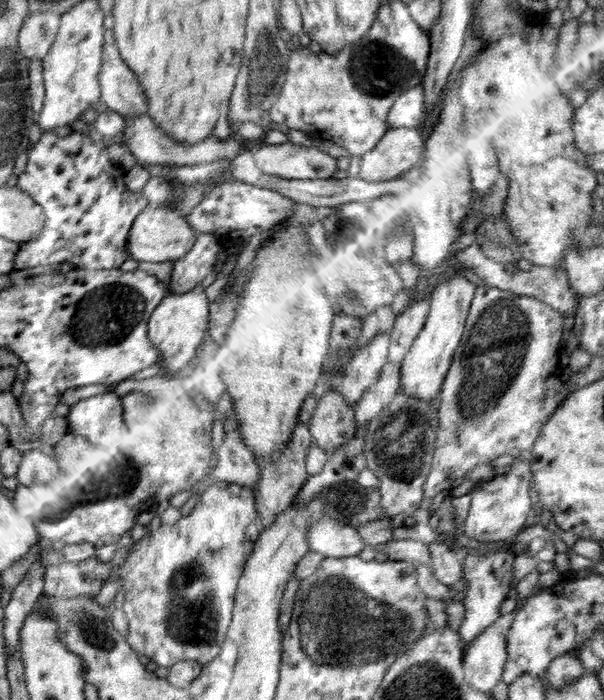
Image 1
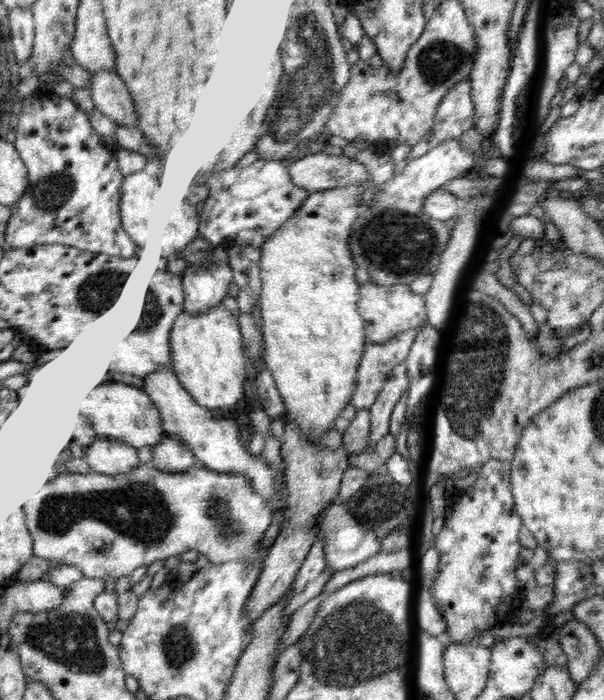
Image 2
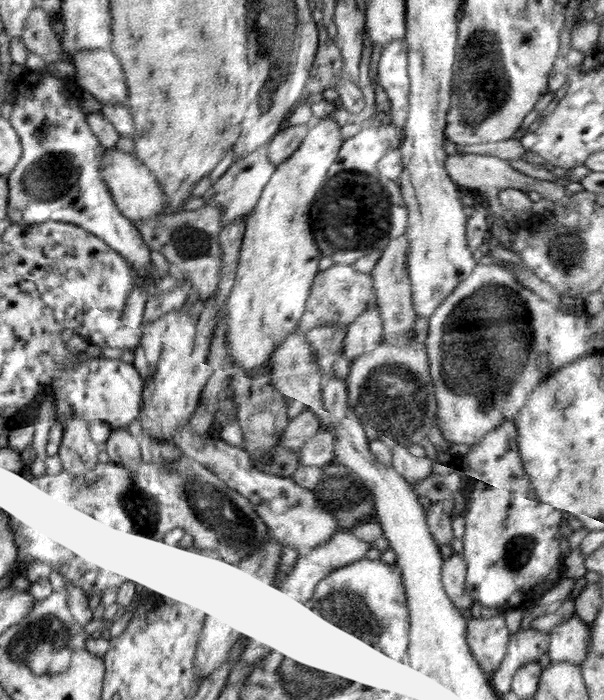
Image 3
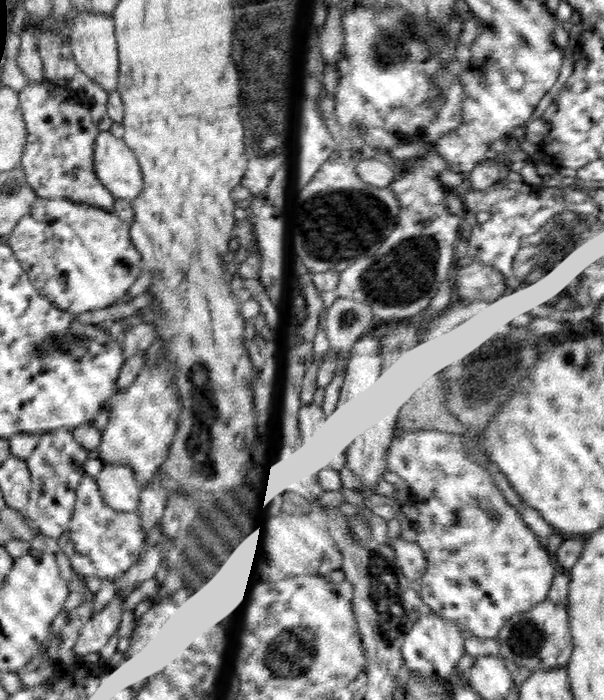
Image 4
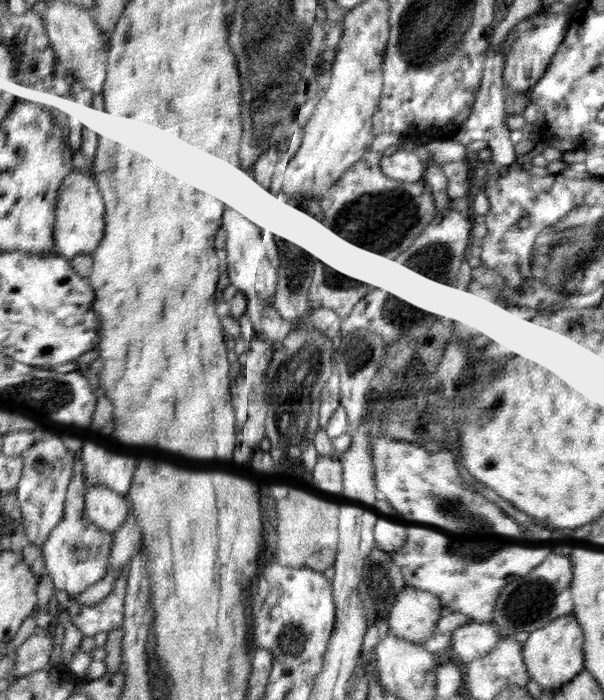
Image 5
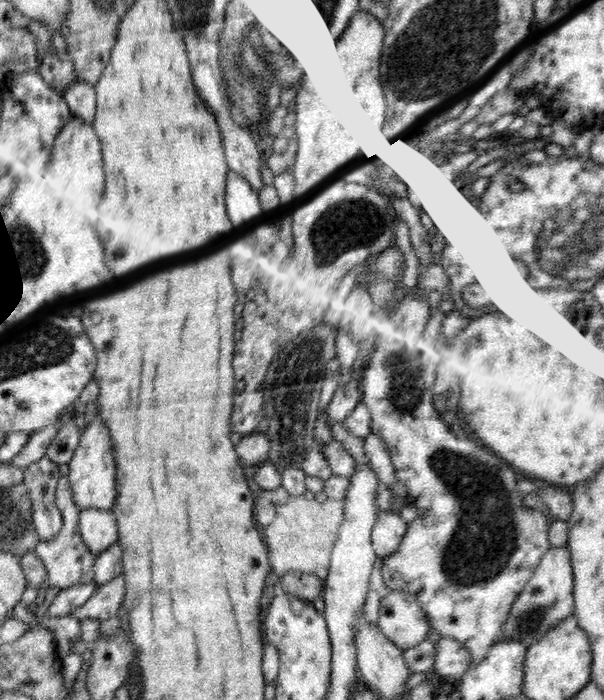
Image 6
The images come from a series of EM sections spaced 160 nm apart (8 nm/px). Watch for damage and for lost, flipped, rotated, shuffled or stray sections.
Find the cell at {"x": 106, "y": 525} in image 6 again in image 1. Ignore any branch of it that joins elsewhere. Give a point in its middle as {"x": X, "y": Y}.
{"x": 75, "y": 454}

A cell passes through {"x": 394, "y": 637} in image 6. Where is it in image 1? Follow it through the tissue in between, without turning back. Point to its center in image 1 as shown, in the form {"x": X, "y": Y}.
{"x": 486, "y": 658}

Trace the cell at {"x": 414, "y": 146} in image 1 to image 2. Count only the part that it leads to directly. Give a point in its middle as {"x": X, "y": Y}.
{"x": 398, "y": 243}

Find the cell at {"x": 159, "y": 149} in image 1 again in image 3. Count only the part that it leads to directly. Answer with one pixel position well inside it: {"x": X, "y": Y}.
{"x": 97, "y": 72}

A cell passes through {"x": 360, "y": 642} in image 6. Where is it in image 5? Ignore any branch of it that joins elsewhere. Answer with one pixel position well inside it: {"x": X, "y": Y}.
{"x": 405, "y": 669}

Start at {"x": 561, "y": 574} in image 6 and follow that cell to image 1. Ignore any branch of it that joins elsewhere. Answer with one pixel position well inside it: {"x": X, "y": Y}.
{"x": 565, "y": 670}

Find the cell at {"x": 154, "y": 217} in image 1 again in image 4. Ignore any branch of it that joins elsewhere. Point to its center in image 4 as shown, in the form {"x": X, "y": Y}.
{"x": 117, "y": 166}

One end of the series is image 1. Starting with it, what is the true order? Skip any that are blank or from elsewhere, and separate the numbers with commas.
1, 2, 3, 4, 5, 6

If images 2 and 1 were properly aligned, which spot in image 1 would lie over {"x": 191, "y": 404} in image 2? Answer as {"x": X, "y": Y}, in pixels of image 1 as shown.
{"x": 147, "y": 386}

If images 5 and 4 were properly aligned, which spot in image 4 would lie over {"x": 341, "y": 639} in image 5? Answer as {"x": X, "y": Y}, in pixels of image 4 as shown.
{"x": 352, "y": 647}

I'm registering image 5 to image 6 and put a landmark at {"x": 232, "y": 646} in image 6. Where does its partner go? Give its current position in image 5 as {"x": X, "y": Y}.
{"x": 237, "y": 642}

